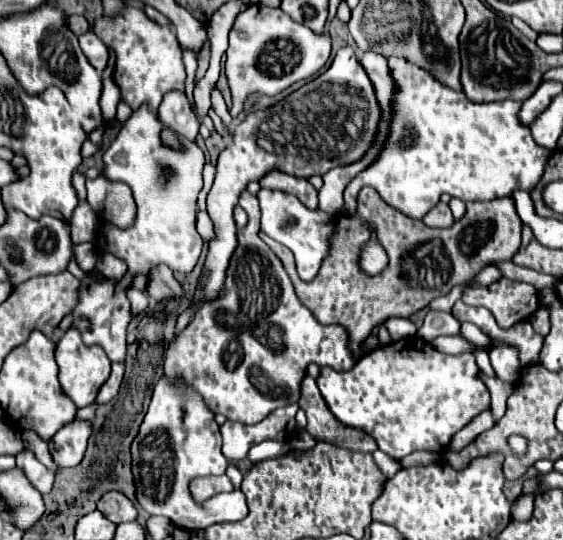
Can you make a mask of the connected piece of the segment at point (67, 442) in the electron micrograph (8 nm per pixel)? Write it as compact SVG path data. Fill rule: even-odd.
M73 421L71 425L59 429L59 433L49 443L49 449L61 469L75 467L83 459L91 433L93 433L91 421Z

